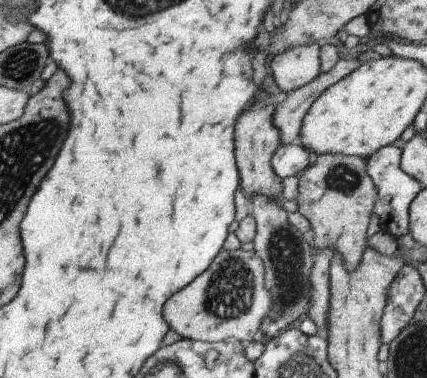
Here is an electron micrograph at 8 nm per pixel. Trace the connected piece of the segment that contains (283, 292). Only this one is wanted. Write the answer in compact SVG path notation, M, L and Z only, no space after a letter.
M255 195L250 197L250 212L255 223L255 234L251 239L252 251L264 266L263 286L269 293L271 306L269 312L260 320L259 328L250 341L258 341L262 345L279 336L288 325L298 323L306 317L311 306L311 283L309 280L313 268L313 251L306 236L289 225L287 213L281 201Z

